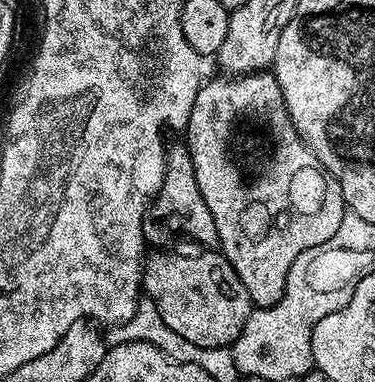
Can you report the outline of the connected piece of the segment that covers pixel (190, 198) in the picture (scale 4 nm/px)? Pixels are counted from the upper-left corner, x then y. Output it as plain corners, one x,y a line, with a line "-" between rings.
184,143
168,145
165,154
165,177
163,186
159,189
149,206
147,223
144,227
145,239
150,245
165,246
172,236
190,236
197,246
213,246
217,244
217,231
215,230
215,218
211,218
211,210
207,210
207,202
203,202
203,194
199,194
199,182
195,182
195,166

